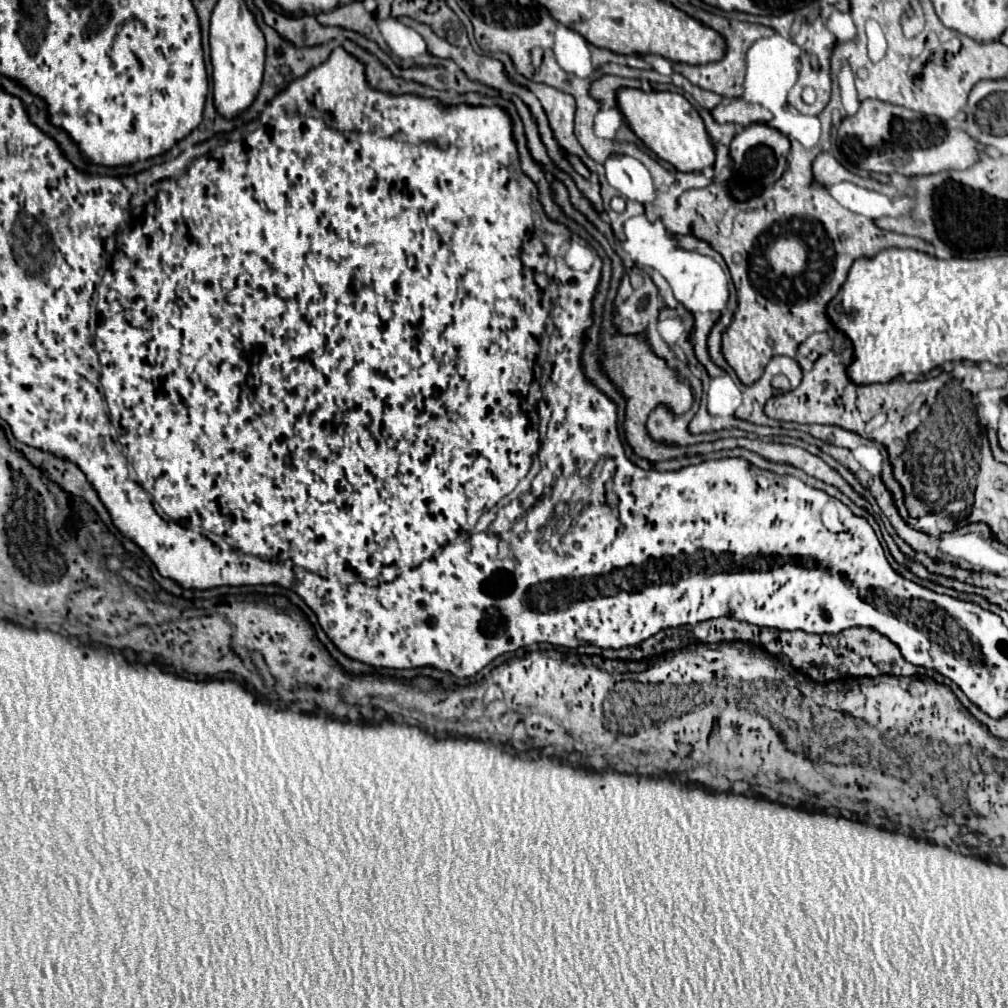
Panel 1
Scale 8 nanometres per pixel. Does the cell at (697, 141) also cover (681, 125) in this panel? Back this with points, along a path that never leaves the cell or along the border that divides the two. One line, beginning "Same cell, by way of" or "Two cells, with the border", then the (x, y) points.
Same cell, by way of (685, 138)

